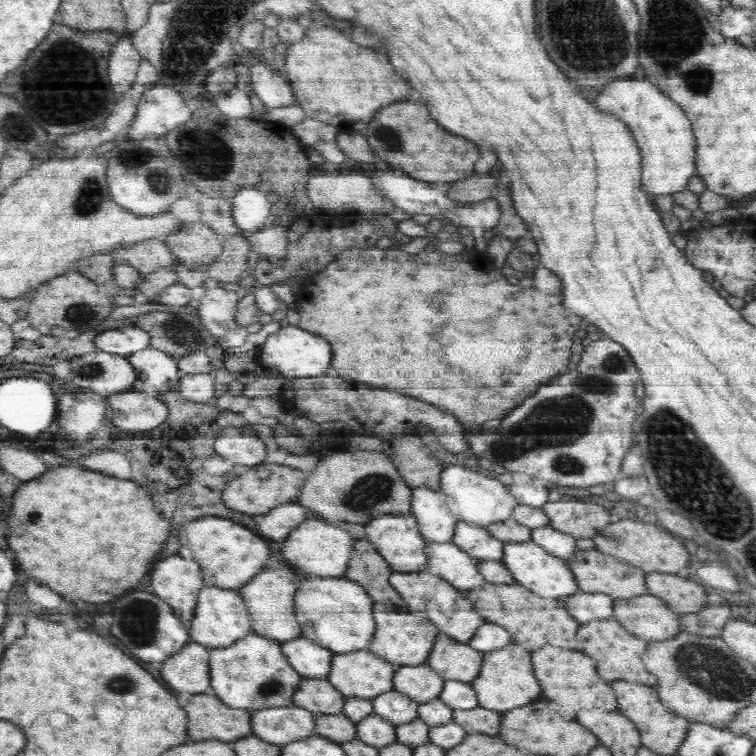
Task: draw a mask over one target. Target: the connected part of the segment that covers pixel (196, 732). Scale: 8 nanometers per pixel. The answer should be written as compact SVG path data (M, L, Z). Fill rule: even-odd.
M194 694L184 704L190 722L190 740L236 740L250 734L250 712L234 710L216 696Z

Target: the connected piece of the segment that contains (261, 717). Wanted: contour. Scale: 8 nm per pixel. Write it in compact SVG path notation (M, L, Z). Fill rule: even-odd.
M298 706L252 712L252 732L270 744L288 744L314 734L314 714Z

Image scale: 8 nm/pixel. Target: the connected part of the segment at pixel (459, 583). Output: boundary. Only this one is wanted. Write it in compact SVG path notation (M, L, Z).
M427 541L425 546L427 571L443 578L456 589L480 589L485 578L477 569L480 560L452 542Z

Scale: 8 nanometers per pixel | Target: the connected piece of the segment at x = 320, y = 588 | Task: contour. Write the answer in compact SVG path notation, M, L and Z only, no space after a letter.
M312 578L304 580L295 595L296 619L302 626L302 636L326 646L335 653L348 653L368 648L375 633L372 616L374 601L357 582L348 578Z

